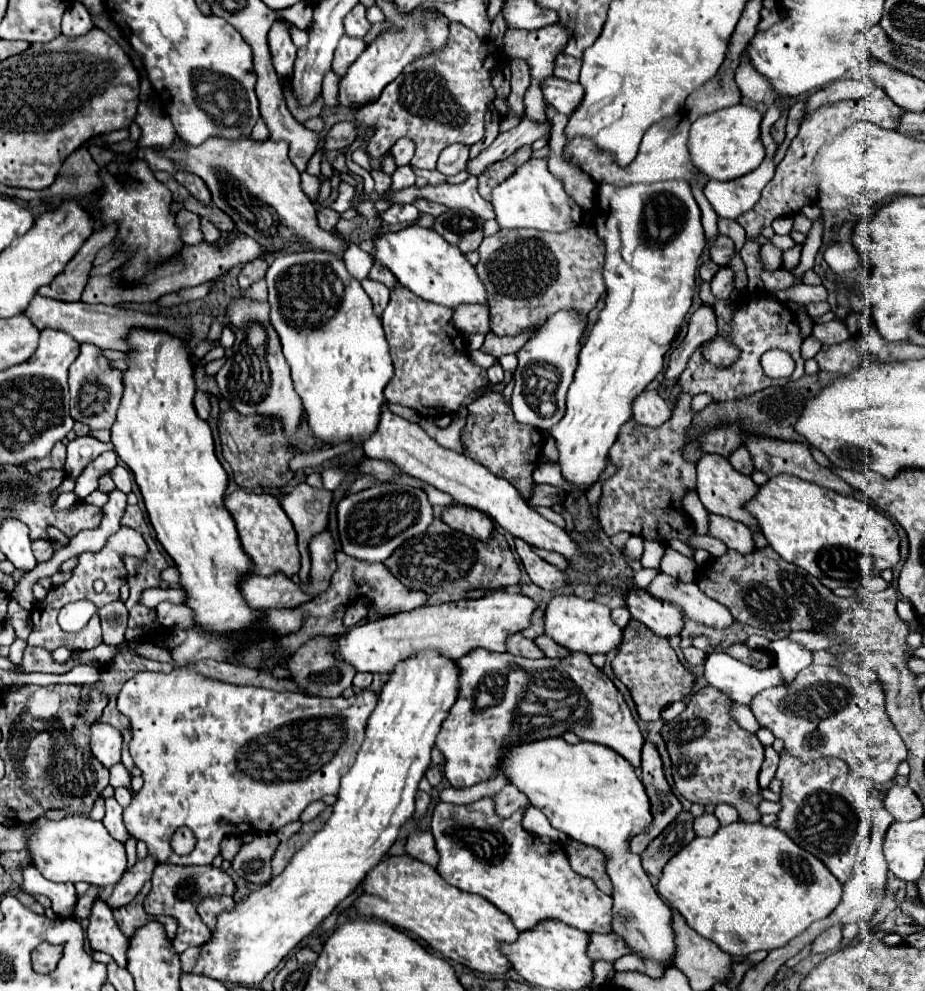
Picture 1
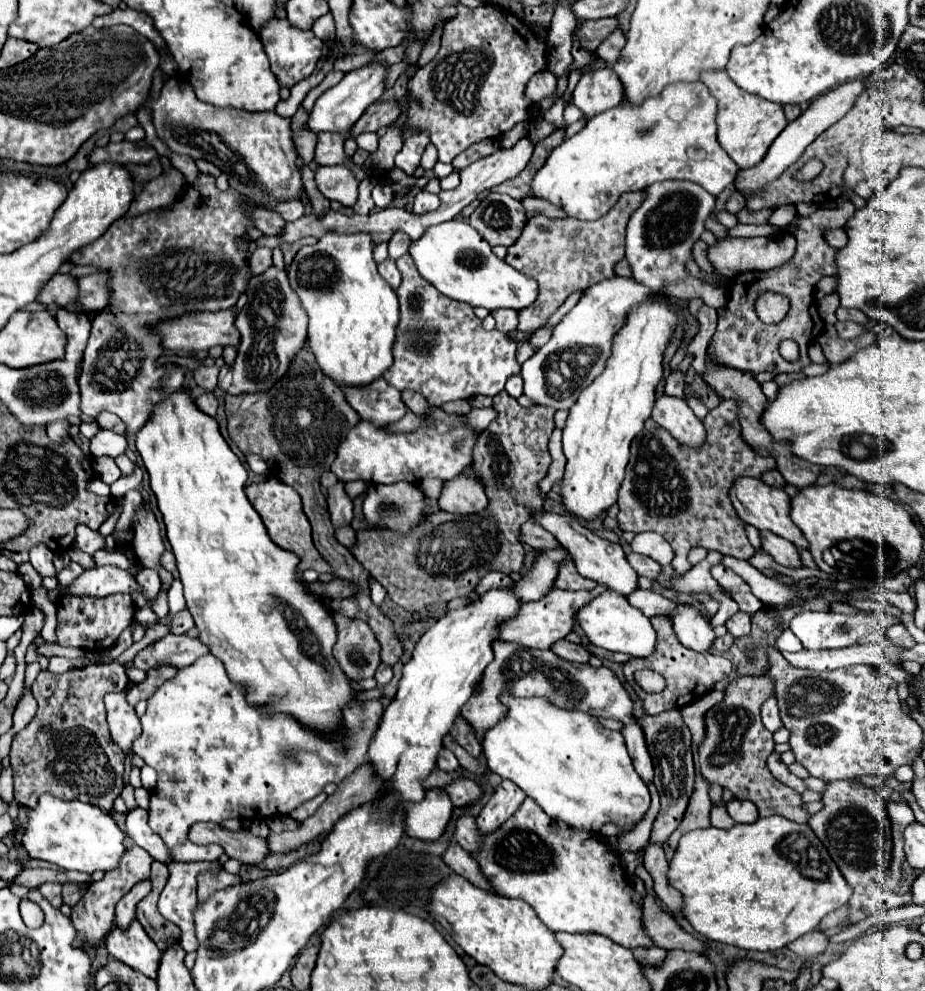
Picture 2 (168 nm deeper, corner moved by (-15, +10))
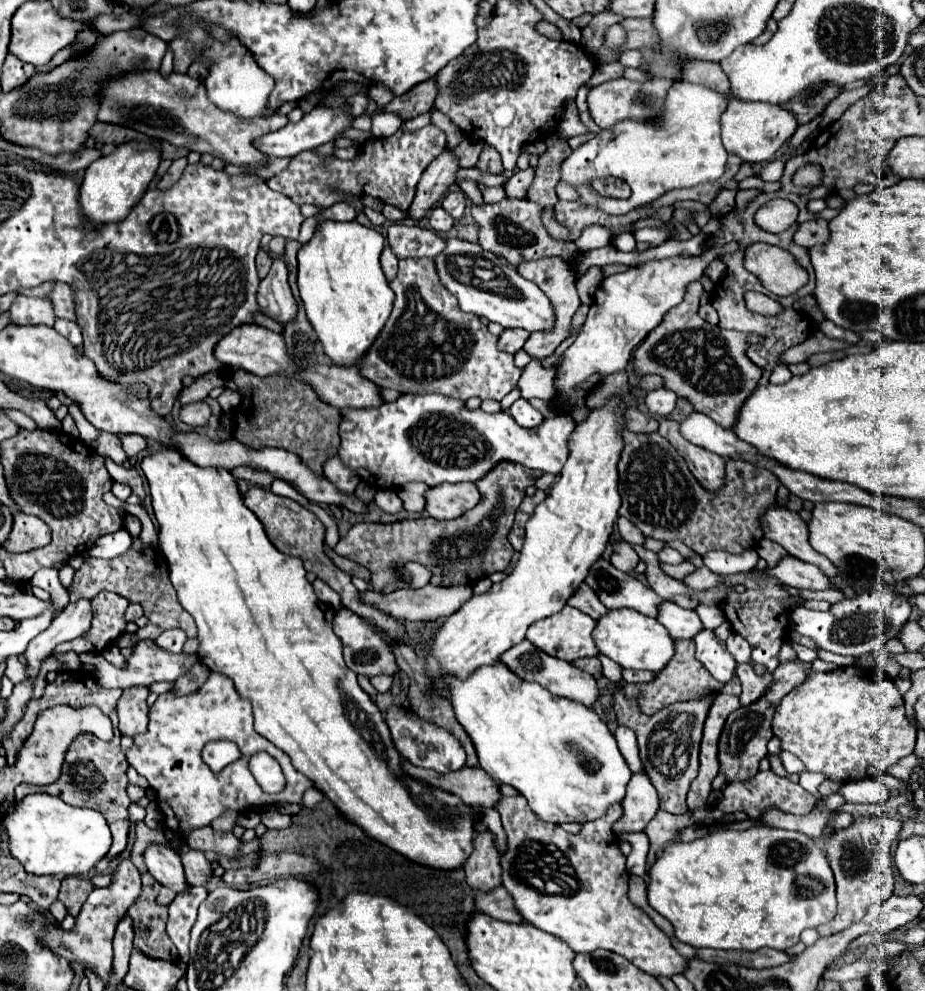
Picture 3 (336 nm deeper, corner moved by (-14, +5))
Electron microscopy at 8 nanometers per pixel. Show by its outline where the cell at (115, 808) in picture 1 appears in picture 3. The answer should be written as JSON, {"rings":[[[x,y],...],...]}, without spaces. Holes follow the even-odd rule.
{"rings":[[[152,842],[144,848],[144,864],[148,872],[162,882],[162,886],[172,888],[174,892],[182,892],[188,888],[186,878],[184,878],[184,868],[180,862],[180,856],[174,848]]]}

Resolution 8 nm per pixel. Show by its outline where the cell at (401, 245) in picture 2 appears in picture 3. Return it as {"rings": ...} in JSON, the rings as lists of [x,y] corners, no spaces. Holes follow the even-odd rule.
{"rings":[[[392,224],[388,228],[388,246],[394,250],[396,258],[434,258],[444,250],[444,240],[428,228],[420,226],[406,226],[406,224]]]}

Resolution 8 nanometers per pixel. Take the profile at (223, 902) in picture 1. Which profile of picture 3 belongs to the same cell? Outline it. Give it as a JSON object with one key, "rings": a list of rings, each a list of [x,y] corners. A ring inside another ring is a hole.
{"rings":[[[196,850],[186,852],[182,856],[182,864],[186,870],[186,882],[190,886],[208,886],[208,882],[214,876],[212,864],[204,858],[202,852],[196,852]]]}

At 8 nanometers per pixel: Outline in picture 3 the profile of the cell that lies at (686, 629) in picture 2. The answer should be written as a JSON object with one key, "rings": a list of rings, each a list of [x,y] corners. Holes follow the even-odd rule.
{"rings":[[[700,630],[698,636],[692,638],[696,646],[696,658],[702,666],[720,682],[728,682],[734,674],[736,660],[728,654],[726,644],[716,638],[714,630]]]}

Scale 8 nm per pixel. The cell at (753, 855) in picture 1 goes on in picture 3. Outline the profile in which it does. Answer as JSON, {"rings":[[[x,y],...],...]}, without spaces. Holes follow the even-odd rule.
{"rings":[[[752,826],[748,830],[720,830],[712,832],[704,838],[698,838],[694,842],[676,842],[664,850],[664,854],[656,860],[654,868],[650,868],[650,886],[648,886],[648,902],[650,906],[660,912],[666,920],[672,922],[676,938],[680,942],[686,942],[694,948],[720,948],[720,950],[760,950],[760,948],[774,948],[774,950],[786,950],[794,946],[800,940],[802,930],[816,928],[820,924],[830,922],[836,916],[836,884],[832,870],[828,866],[824,850],[806,834],[794,832],[794,830],[782,830],[774,826]]]}

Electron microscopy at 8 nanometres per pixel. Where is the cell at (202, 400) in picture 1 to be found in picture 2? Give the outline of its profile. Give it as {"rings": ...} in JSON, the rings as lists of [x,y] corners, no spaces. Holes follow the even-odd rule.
{"rings":[[[203,393],[203,395],[199,395],[199,397],[195,399],[195,405],[197,405],[203,413],[207,413],[207,415],[211,415],[211,417],[215,417],[215,413],[217,413],[217,399],[215,399],[213,393]]]}

